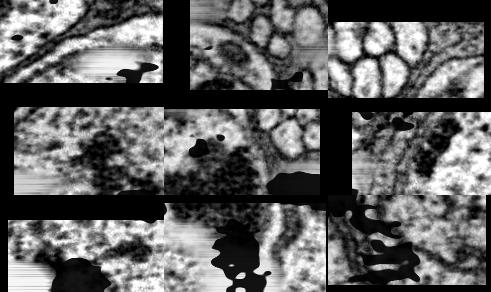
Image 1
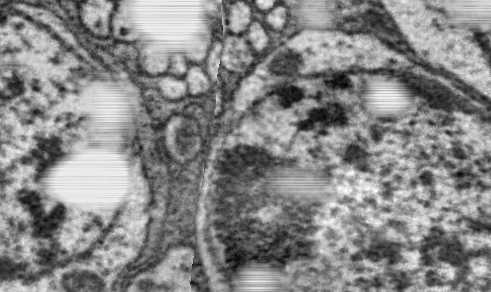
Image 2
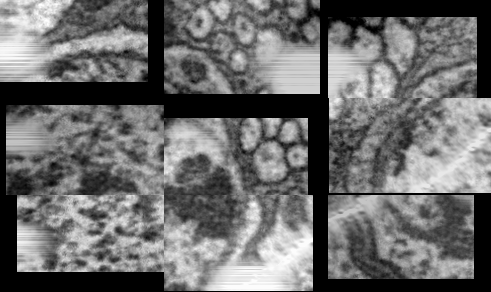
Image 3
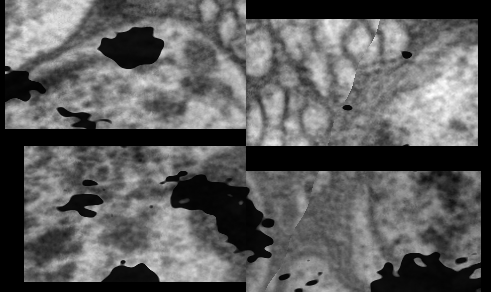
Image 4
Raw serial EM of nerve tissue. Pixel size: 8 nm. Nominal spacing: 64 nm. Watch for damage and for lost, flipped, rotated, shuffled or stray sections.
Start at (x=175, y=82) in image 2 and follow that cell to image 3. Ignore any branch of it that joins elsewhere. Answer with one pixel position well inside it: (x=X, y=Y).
(x=300, y=156)

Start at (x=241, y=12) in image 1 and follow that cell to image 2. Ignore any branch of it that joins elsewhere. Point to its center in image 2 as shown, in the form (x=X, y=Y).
(x=277, y=19)

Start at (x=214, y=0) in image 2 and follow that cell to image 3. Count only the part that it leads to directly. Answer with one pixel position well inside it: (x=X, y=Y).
(x=269, y=43)

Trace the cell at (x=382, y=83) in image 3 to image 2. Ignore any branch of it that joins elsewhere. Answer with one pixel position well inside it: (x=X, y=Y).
(x=94, y=15)

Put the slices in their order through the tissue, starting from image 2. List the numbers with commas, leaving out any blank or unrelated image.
2, 4, 1, 3

